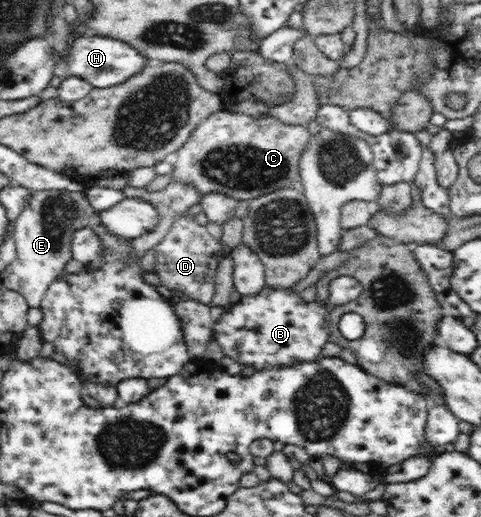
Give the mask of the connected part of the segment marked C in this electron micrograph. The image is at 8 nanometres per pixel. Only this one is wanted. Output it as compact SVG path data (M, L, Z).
M224 108L201 120L187 142L176 151L177 161L172 168L172 180L194 186L201 195L221 192L238 201L250 201L301 181L299 158L307 142L311 142L311 133L305 126L287 125L274 116L254 119L251 115Z

